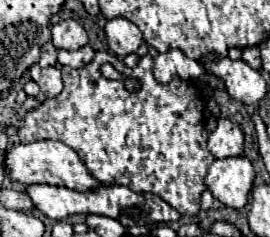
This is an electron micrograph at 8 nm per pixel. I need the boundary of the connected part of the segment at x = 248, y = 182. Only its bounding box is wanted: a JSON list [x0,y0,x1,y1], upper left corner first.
[206,155,254,209]

